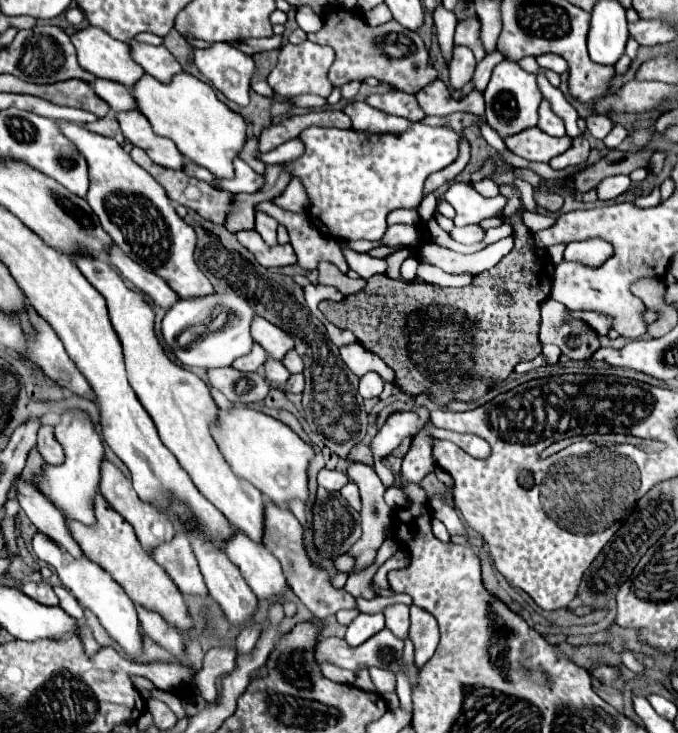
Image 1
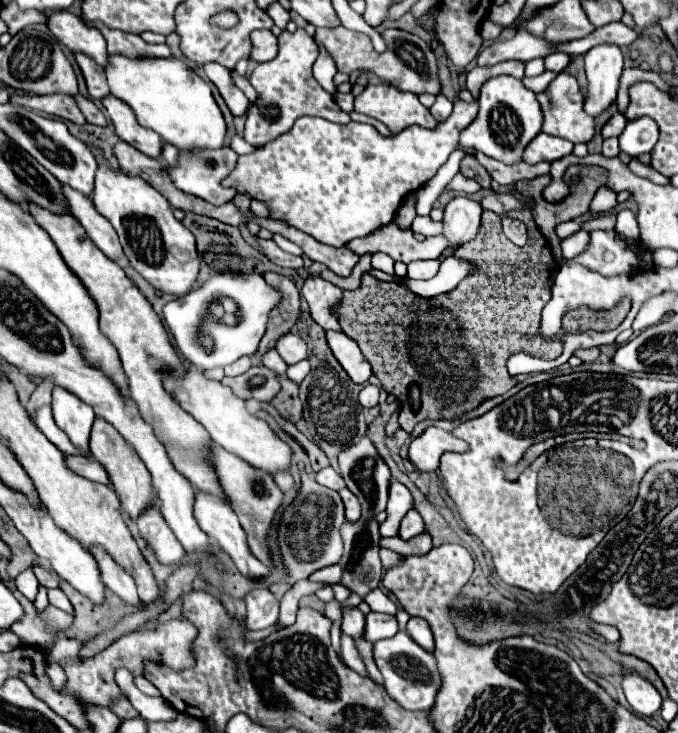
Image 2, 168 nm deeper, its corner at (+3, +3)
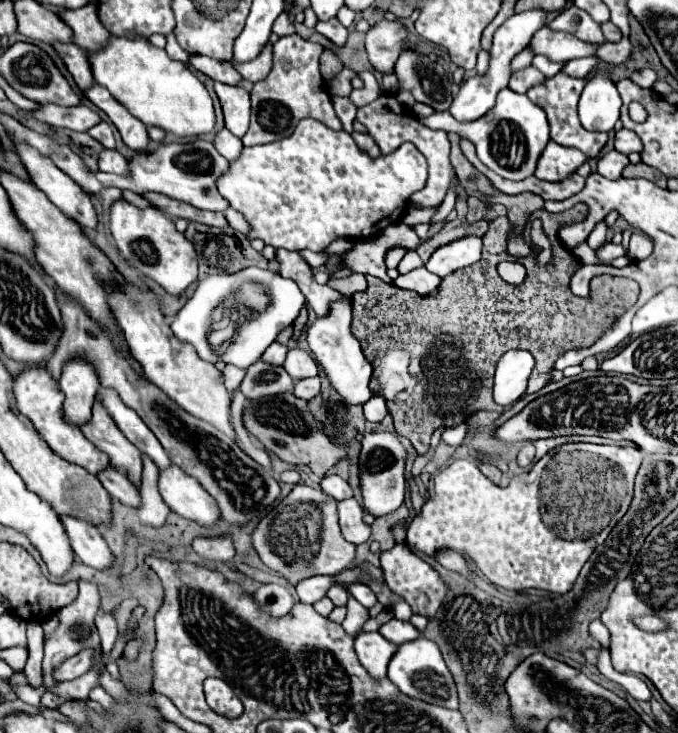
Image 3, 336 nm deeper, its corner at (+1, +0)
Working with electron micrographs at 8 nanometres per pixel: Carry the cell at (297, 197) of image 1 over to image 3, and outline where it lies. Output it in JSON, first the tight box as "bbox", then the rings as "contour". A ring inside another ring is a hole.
{"bbox":[223,207,249,233],"contour":[[[229,207],[223,215],[225,215],[225,219],[227,219],[229,227],[233,227],[233,229],[237,229],[237,231],[241,231],[241,233],[247,233],[247,231],[249,231],[249,225],[247,225],[245,217],[243,217],[241,213],[237,213],[235,209],[231,209],[231,207]]]}

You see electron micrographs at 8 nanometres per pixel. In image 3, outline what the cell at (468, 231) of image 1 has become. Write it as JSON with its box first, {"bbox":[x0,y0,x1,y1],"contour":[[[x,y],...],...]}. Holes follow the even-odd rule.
{"bbox":[397,251,423,273],"contour":[[[407,251],[407,253],[405,253],[405,257],[401,259],[401,263],[399,263],[397,271],[399,271],[399,273],[409,273],[409,271],[413,271],[413,269],[421,267],[421,265],[423,265],[423,263],[421,263],[421,259],[419,259],[417,251]]]}

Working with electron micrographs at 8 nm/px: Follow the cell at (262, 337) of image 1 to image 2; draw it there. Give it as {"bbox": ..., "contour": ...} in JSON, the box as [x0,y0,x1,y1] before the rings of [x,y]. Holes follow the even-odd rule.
{"bbox":[275,332,307,364],"contour":[[[287,332],[287,334],[283,334],[283,336],[277,338],[275,350],[279,352],[279,356],[287,364],[295,364],[295,362],[307,358],[307,346],[305,346],[303,338],[299,338],[299,336],[291,334],[291,332]]]}

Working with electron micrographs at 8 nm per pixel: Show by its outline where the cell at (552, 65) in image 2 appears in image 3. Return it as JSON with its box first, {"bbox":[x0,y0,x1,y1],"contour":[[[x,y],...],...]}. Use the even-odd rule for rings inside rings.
{"bbox":[563,57,599,77],"contour":[[[581,57],[581,59],[567,61],[567,65],[563,67],[563,73],[571,77],[587,77],[597,65],[599,65],[597,57]]]}

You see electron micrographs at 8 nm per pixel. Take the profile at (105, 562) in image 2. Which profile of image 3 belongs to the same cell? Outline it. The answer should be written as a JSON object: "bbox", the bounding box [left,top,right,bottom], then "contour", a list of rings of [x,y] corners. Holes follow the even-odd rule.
{"bbox":[59,515,113,569],"contour":[[[59,515],[59,519],[71,539],[71,549],[85,565],[91,565],[95,569],[107,569],[113,563],[113,555],[107,543],[91,523],[75,519],[71,515]]]}

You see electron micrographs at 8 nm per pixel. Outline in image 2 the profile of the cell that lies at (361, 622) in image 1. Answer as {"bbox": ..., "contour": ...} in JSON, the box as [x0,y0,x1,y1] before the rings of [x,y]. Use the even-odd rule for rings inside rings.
{"bbox":[363,612,397,642],"contour":[[[369,612],[365,616],[365,632],[363,632],[365,640],[375,642],[375,640],[381,640],[381,638],[389,638],[393,634],[397,634],[395,616],[379,614],[379,612]]]}

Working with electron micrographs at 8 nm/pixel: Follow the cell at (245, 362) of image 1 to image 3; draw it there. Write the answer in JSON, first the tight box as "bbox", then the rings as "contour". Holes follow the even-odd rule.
{"bbox":[221,365,245,391],"contour":[[[227,365],[227,367],[221,371],[221,375],[223,375],[223,383],[225,383],[227,391],[235,391],[235,389],[241,385],[241,381],[243,381],[245,371],[239,369],[239,367],[235,367],[235,365]]]}

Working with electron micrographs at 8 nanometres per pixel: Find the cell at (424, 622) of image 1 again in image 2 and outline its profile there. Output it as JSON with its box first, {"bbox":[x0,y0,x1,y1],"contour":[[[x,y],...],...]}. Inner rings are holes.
{"bbox":[407,616,433,652],"contour":[[[411,616],[409,622],[407,622],[407,634],[409,634],[421,648],[425,648],[427,652],[433,652],[433,634],[431,634],[431,628],[429,628],[427,620],[417,618],[417,616]]]}

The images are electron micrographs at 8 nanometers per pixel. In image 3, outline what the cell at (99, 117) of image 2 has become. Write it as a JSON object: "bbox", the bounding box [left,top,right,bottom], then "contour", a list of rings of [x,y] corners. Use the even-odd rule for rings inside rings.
{"bbox":[89,121,115,149],"contour":[[[105,121],[99,123],[99,125],[95,125],[95,127],[89,131],[89,135],[91,135],[93,139],[97,139],[105,149],[115,149],[113,131],[111,131],[111,127],[109,127]]]}

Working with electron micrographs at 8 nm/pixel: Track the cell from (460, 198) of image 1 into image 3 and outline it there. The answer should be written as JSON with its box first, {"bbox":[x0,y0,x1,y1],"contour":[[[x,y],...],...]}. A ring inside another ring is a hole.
{"bbox":[427,235,481,279],"contour":[[[475,235],[463,237],[459,241],[453,241],[445,247],[439,247],[431,259],[427,261],[427,271],[439,275],[441,279],[449,273],[469,267],[481,259],[481,239]]]}

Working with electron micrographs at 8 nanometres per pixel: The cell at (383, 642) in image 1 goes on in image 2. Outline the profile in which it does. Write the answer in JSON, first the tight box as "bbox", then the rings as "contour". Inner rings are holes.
{"bbox":[373,632,441,710],"contour":[[[397,632],[397,636],[373,642],[373,658],[385,678],[385,688],[389,690],[389,696],[403,704],[405,710],[427,710],[433,706],[435,694],[441,684],[433,654],[415,644],[407,632]]]}

